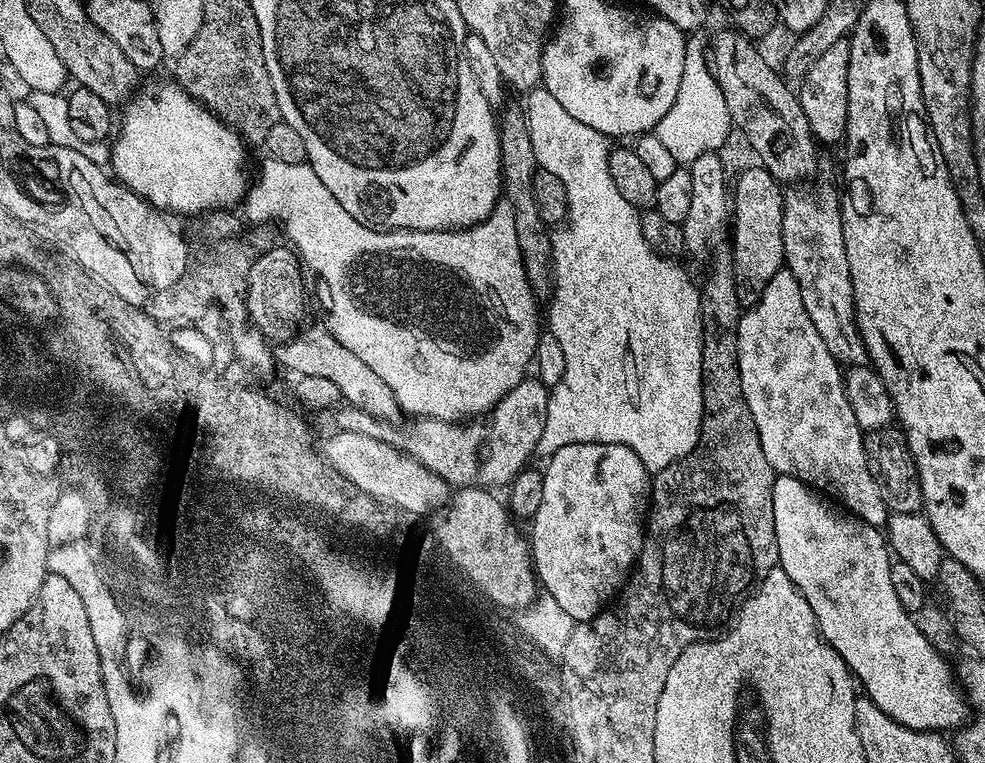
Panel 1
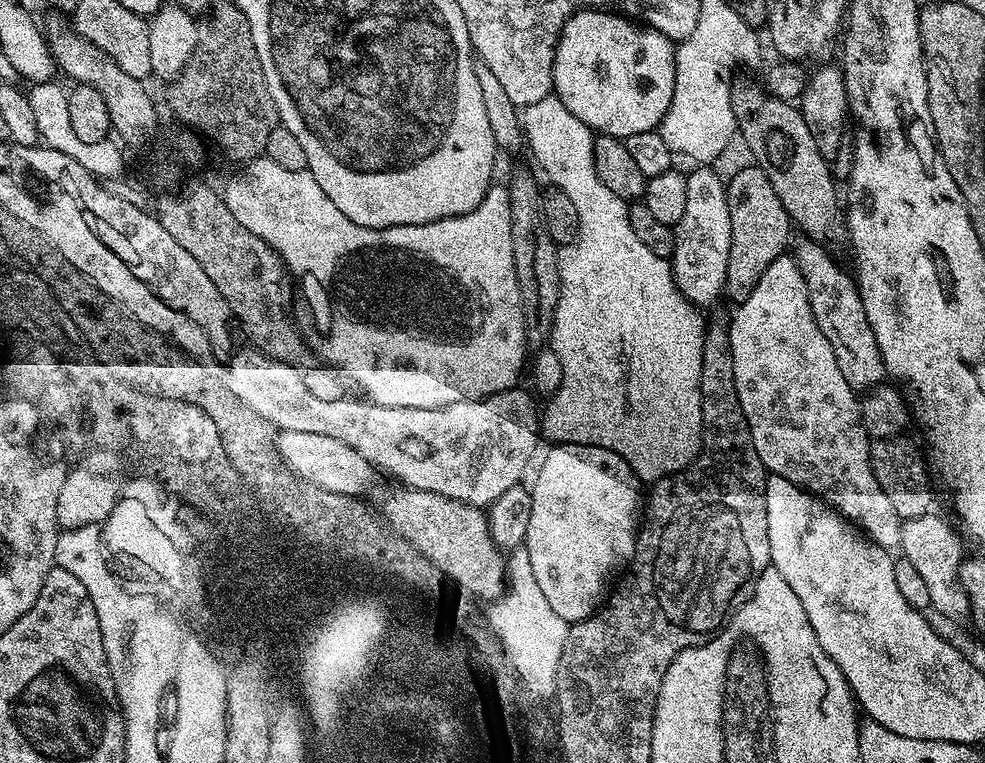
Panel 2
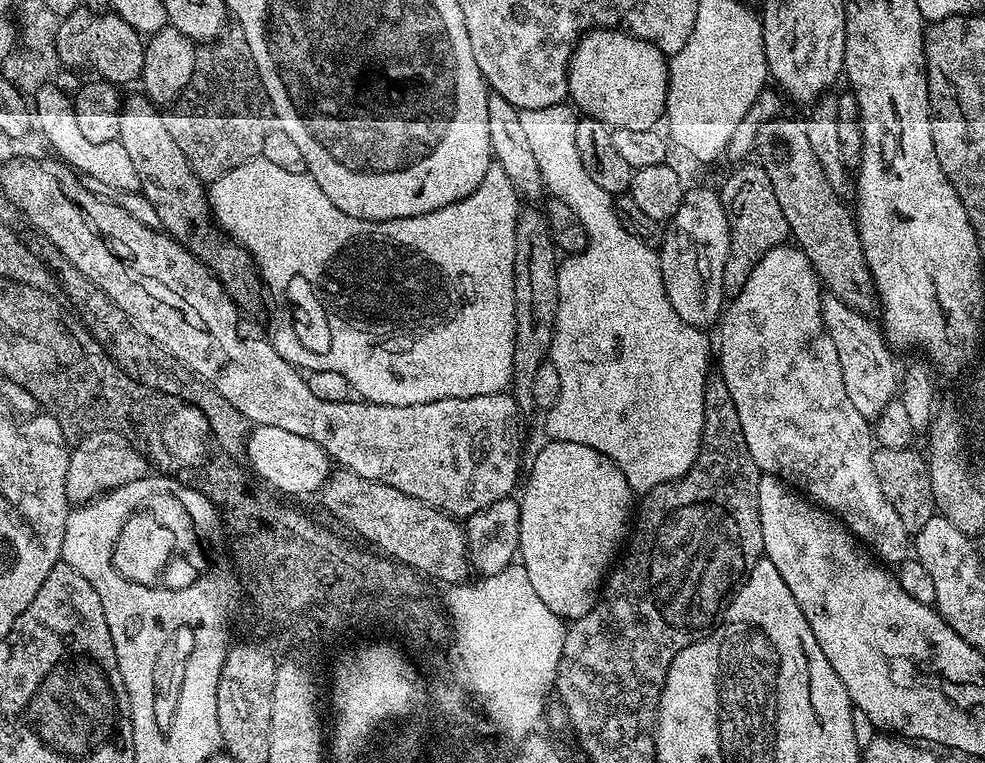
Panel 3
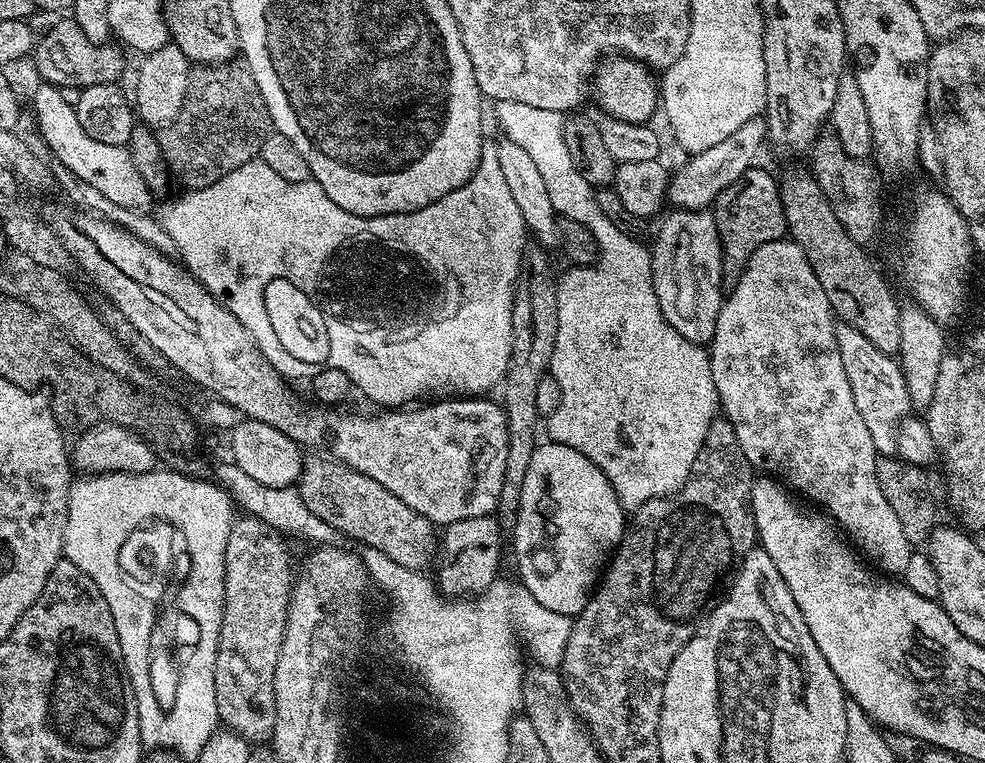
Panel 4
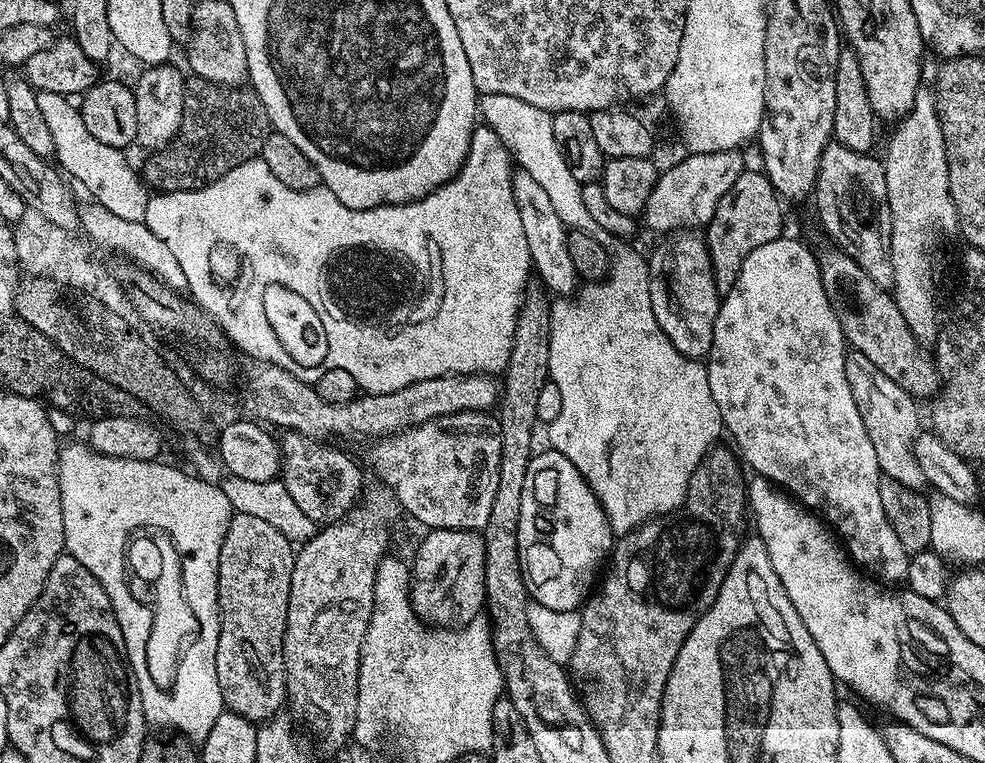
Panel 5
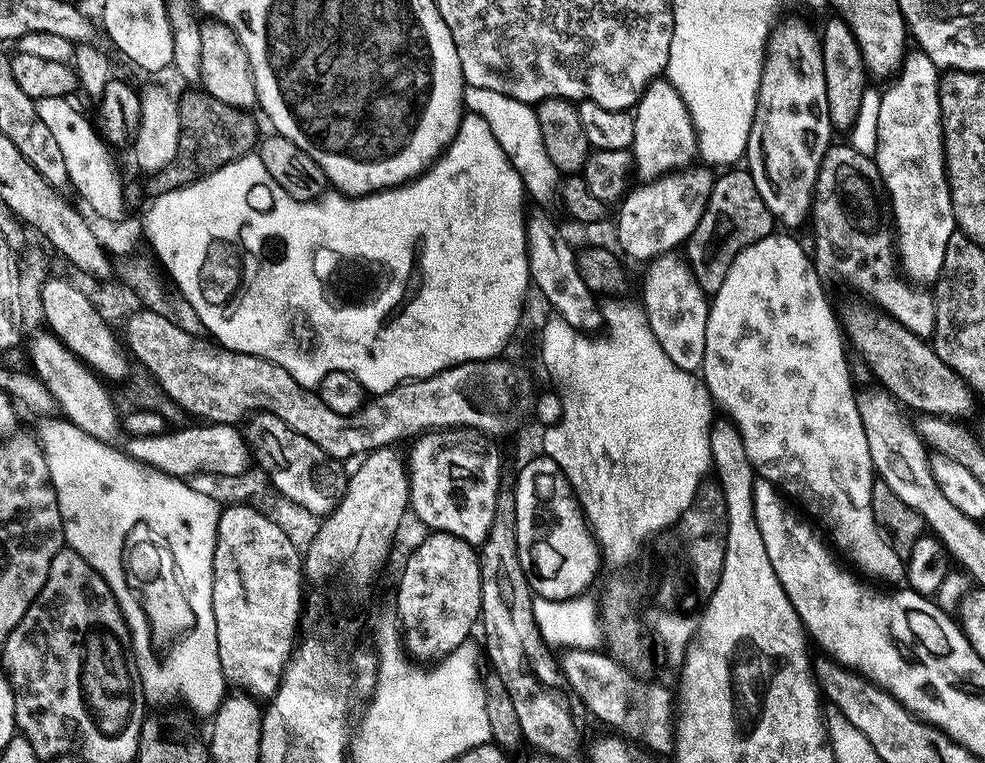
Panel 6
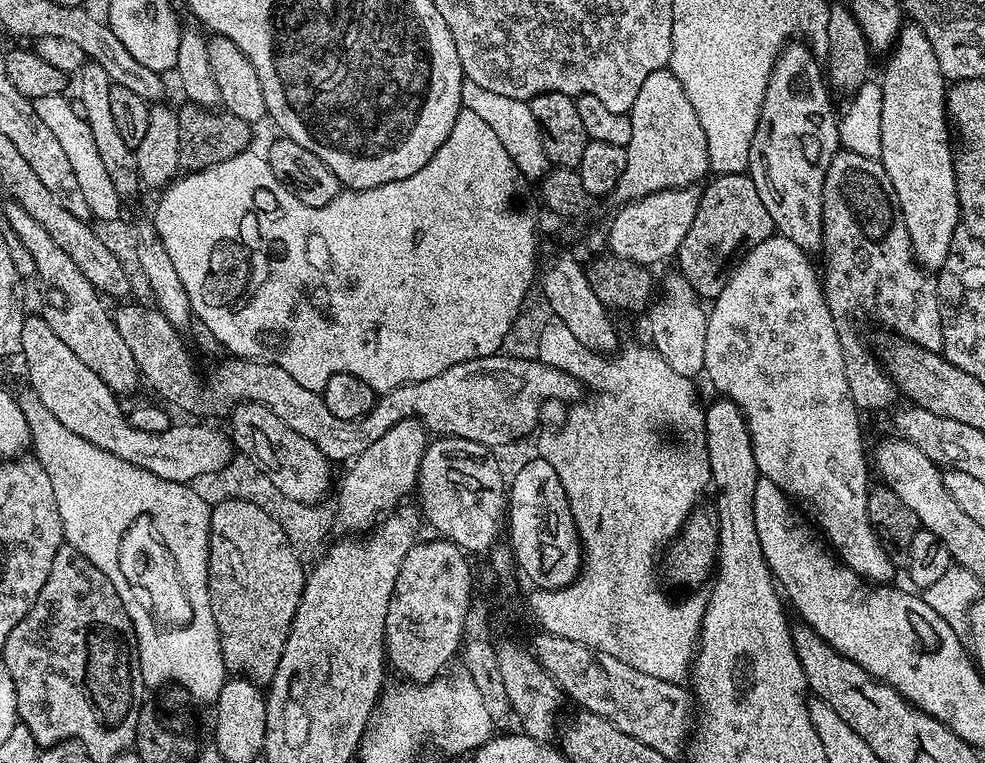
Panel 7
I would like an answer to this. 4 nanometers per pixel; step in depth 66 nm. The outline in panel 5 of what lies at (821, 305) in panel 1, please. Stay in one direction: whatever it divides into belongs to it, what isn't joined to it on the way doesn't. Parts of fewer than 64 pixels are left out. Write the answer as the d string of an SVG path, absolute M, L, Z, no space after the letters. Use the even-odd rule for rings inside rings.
M855 350L846 355L846 382L850 382L850 394L854 394L854 406L858 406L858 414L862 414L862 426L866 426L866 434L870 434L874 454L878 454L881 473L906 488L923 489L926 481L922 466L918 466L912 449L912 443L922 431L917 401L909 392L902 390L898 382L886 378L886 374L882 374L882 370L866 358L866 354Z

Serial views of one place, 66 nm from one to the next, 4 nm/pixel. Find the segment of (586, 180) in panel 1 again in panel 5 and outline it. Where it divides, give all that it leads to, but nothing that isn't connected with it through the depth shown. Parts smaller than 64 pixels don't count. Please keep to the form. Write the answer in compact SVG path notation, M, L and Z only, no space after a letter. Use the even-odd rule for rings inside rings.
M510 94L481 95L478 100L478 112L483 123L496 131L498 138L508 147L509 153L517 165L546 190L554 211L566 226L588 226L592 224L590 214L586 210L586 202L582 202L582 186L574 174L566 166L566 158L554 142L553 113L542 110L538 106L530 106L530 102L522 102L518 98L510 98ZM624 246L617 256L615 253L611 257L607 276L602 280L585 283L579 289L575 300L576 304L571 304L573 302L571 299L560 298L552 304L548 378L554 382L554 386L558 386L558 390L562 390L562 410L558 413L558 418L554 418L554 422L549 424L551 451L561 452L563 456L570 458L570 462L574 462L578 474L582 474L584 481L592 487L594 494L600 499L600 505L604 507L604 513L613 533L625 534L645 524L647 520L675 512L684 503L688 493L688 483L694 470L700 465L705 454L719 441L716 439L719 438L720 432L722 436L725 427L722 414L718 410L718 402L714 402L714 394L710 394L707 367L699 359L688 359L679 353L654 318L648 281L648 260L644 256L642 258L638 253L631 252L628 246Z

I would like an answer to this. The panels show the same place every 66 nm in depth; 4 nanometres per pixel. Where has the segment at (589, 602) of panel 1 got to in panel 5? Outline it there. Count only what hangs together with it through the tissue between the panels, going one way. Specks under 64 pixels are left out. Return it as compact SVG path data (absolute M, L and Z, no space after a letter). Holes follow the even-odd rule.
M549 451L533 455L526 470L522 514L518 518L520 565L524 571L524 585L528 588L529 597L541 608L549 608L555 612L577 611L593 591L601 575L602 565L609 559L613 547L614 533L604 507L600 505L600 499L584 481L582 474L578 474L574 462L570 462L570 458L566 458L561 452Z

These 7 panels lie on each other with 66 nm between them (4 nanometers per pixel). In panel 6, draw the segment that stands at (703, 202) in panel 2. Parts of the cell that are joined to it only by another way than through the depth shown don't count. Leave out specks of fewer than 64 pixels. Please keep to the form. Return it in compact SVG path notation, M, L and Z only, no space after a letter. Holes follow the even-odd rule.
M664 253L649 263L642 303L654 336L663 352L679 369L695 373L704 365L709 297L696 278L695 269L679 253Z

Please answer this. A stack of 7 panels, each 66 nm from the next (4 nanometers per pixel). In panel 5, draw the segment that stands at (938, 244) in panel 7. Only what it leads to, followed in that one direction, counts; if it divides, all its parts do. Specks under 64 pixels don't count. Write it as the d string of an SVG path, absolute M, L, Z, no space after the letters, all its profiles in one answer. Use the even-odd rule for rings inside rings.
M921 90L914 98L914 106L895 125L888 149L882 155L886 174L886 194L892 215L890 234L890 262L892 263L892 283L890 291L896 298L902 318L921 346L935 345L936 335L940 332L941 321L936 320L936 298L932 294L932 247L943 232L957 227L956 207L950 194L950 178L946 162L946 142L942 138L940 116L936 113L936 98L931 91Z

